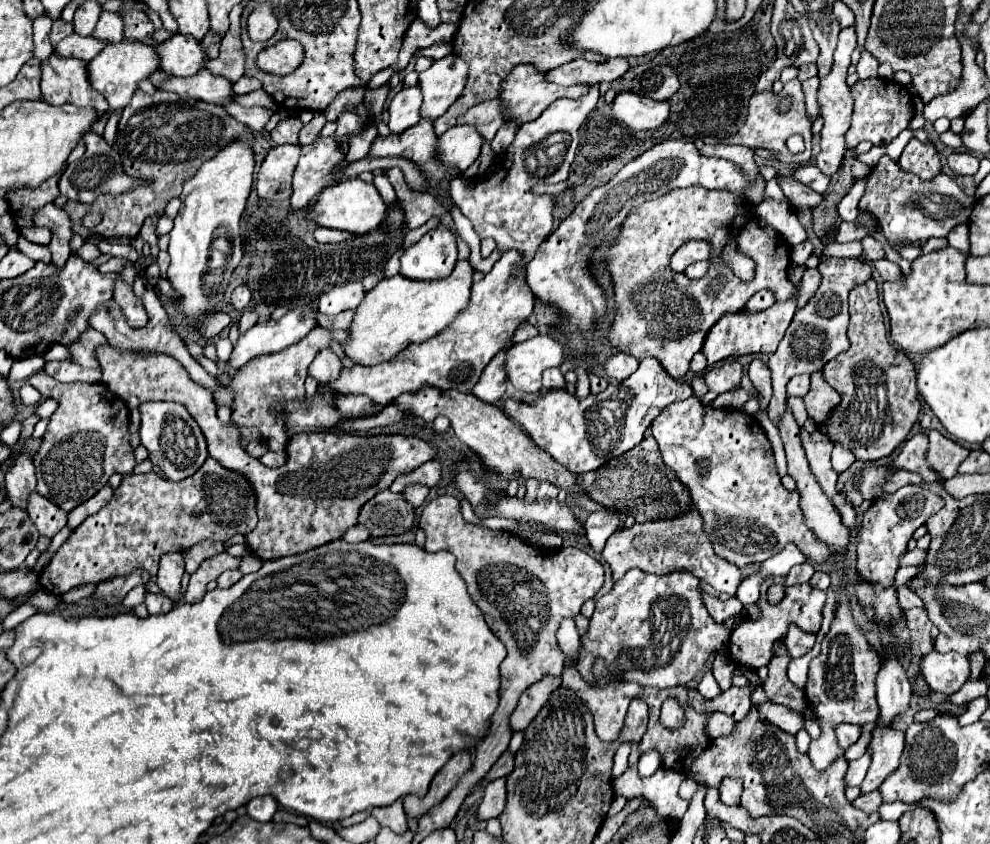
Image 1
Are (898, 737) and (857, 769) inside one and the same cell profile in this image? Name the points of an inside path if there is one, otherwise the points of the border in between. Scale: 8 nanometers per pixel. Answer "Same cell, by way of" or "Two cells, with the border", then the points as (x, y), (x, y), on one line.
Two cells, with the border (859, 786), (863, 782), (863, 779), (865, 778), (865, 775), (867, 774), (869, 767), (871, 766), (872, 754), (870, 754), (870, 749), (868, 748)

